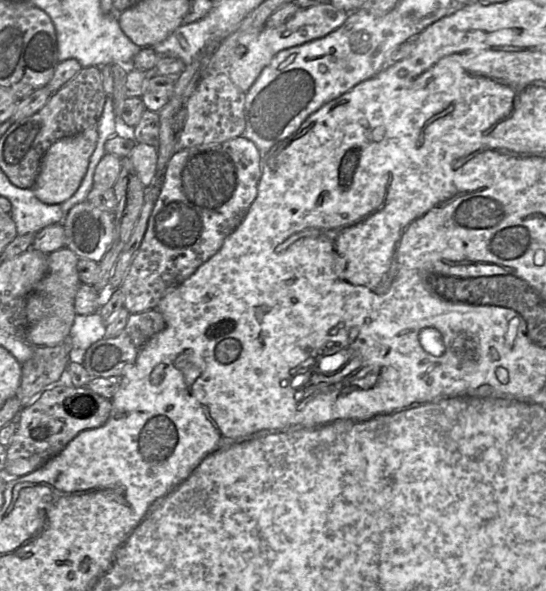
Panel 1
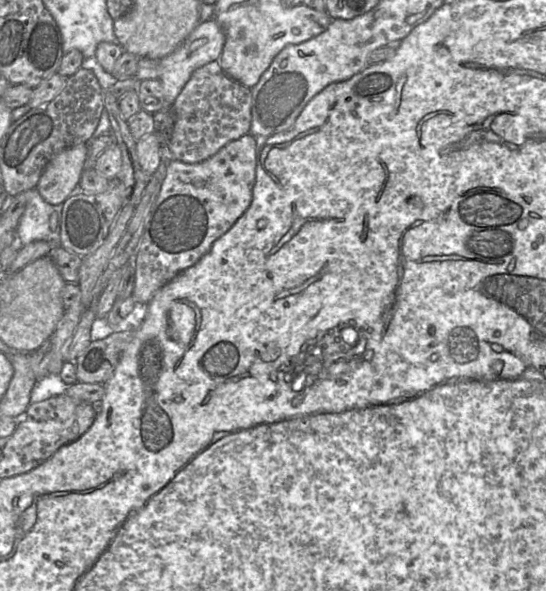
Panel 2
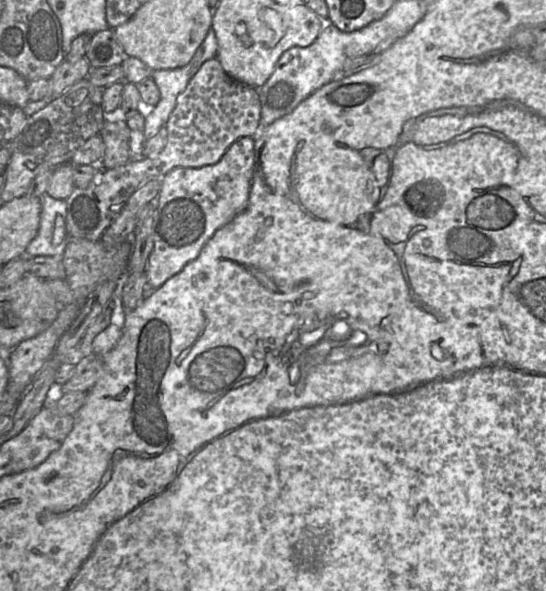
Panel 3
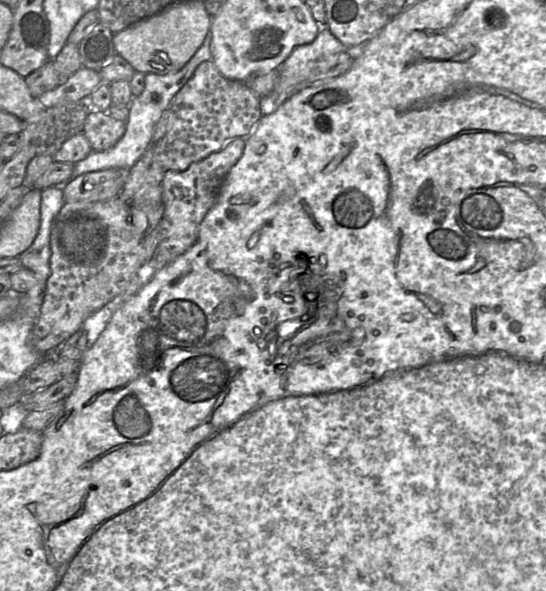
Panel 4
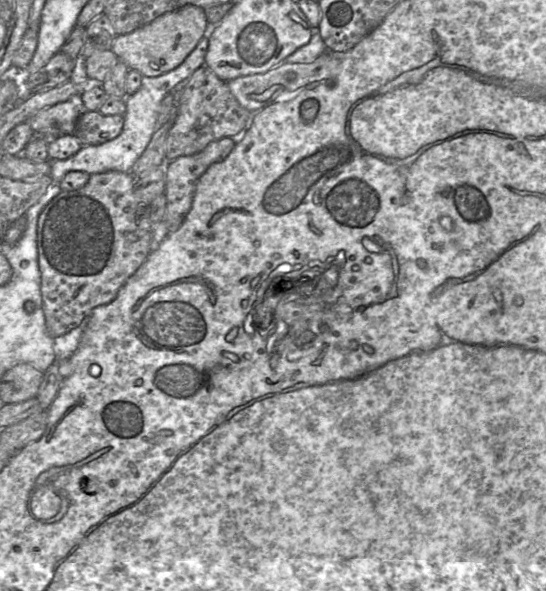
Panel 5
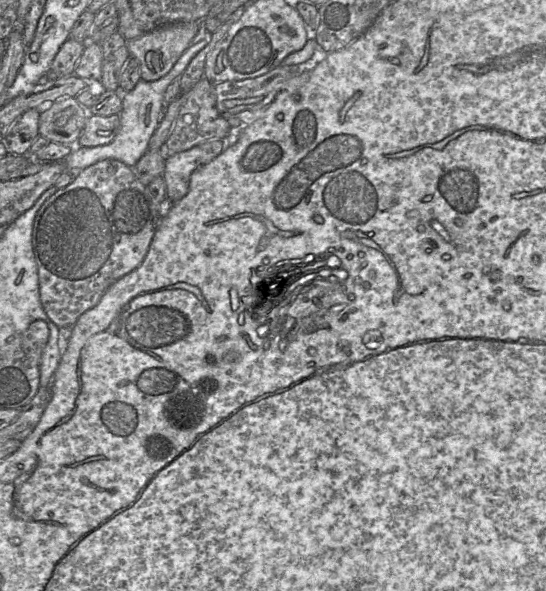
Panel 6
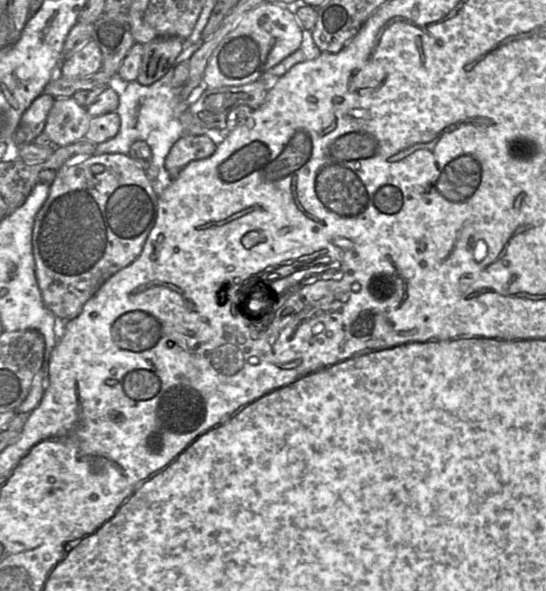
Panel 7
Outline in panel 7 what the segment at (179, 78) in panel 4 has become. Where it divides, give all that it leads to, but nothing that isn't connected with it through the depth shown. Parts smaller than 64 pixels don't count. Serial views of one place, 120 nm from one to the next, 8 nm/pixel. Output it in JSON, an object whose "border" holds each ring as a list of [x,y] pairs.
{"border":[[[205,42],[187,43],[169,71],[153,84],[142,85],[137,81],[132,81],[119,86],[119,106],[116,113],[120,117],[120,129],[114,137],[97,144],[94,155],[104,153],[128,154],[133,142],[136,140],[145,141],[151,131],[163,127],[174,117],[178,118],[182,102],[184,101],[181,101],[179,97],[179,89],[174,88],[172,85],[172,79],[175,74],[174,68],[182,62],[189,61],[192,55],[201,48],[203,43]]]}

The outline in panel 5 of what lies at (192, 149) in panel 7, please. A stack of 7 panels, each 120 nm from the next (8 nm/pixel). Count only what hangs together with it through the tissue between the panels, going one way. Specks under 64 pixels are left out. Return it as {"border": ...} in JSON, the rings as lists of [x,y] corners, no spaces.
{"border":[[[223,137],[210,142],[202,151],[193,155],[181,156],[165,165],[165,195],[167,199],[164,219],[169,233],[176,231],[189,213],[201,175],[214,163],[223,161],[233,150],[236,142],[231,137]]]}

